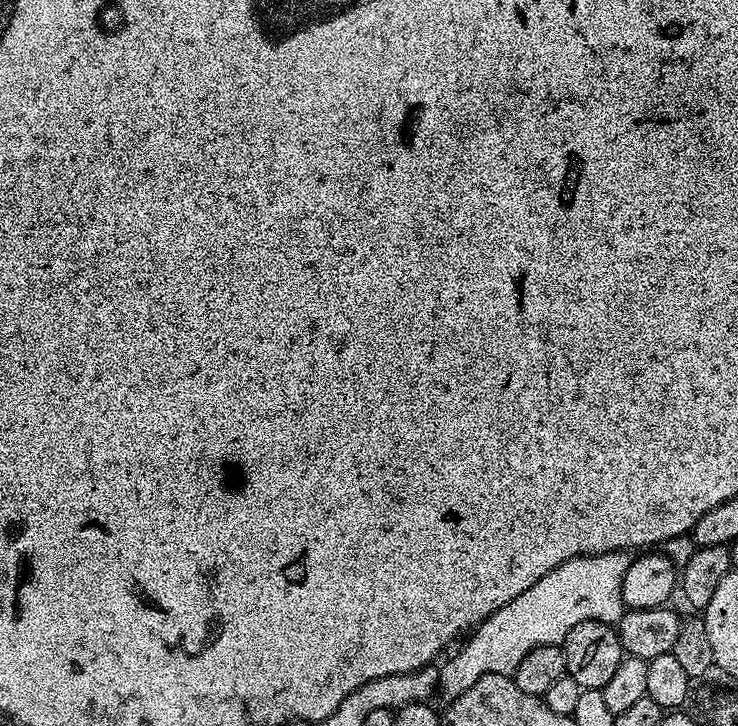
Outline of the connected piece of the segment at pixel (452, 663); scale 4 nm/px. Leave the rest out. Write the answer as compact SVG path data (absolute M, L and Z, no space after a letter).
M627 551L603 552L597 556L575 556L562 562L562 566L550 570L550 574L546 574L546 578L538 578L538 582L534 582L534 586L530 586L530 590L522 590L522 594L518 594L518 598L506 602L506 606L502 606L502 610L490 614L490 618L486 618L476 625L471 635L465 639L469 640L445 664L439 665L439 695L441 697L444 695L445 701L451 702L457 700L462 694L466 694L466 690L470 690L470 686L474 686L474 682L478 682L486 674L506 676L515 673L516 667L520 665L522 658L526 658L526 654L530 654L530 650L551 644L563 645L570 630L580 622L597 620L608 625L619 625L620 619L623 618L626 611L622 590L629 563L630 556Z

